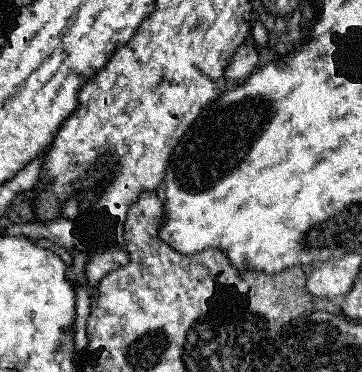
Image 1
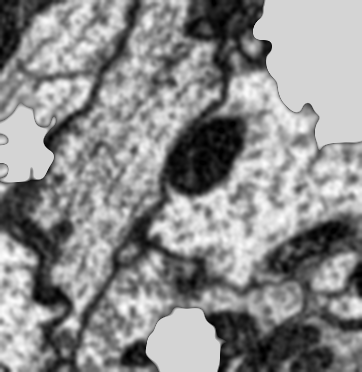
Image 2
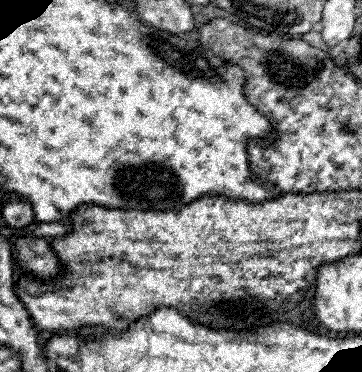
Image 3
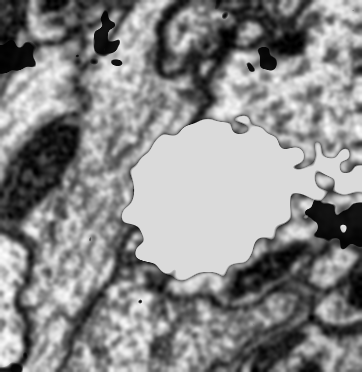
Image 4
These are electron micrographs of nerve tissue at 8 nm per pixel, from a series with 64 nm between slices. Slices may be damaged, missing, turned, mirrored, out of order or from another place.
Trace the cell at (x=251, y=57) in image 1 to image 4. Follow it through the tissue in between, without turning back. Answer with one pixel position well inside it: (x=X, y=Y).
(x=249, y=31)

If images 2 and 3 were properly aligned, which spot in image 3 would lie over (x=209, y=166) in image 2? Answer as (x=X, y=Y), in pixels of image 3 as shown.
(x=149, y=174)

